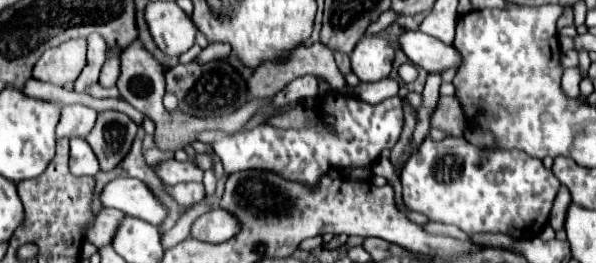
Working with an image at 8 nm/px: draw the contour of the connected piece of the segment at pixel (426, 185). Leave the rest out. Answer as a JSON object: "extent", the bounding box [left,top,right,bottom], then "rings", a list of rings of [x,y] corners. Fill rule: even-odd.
{"extent":[401,137,561,239],"rings":[[[425,137],[417,153],[405,163],[401,183],[403,201],[429,221],[457,225],[465,233],[509,233],[515,239],[533,239],[541,233],[561,187],[559,179],[543,167],[541,159],[523,155],[523,151],[481,151],[463,137],[445,137],[443,141]]]}

